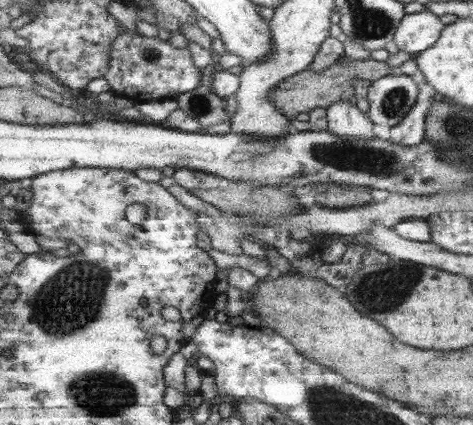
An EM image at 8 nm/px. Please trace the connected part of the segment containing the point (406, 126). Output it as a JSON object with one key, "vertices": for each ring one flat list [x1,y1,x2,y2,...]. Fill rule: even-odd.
{"vertices":[[433,98,418,102,401,124,391,128,389,140,406,147,422,145,427,136,427,116,433,102]]}

